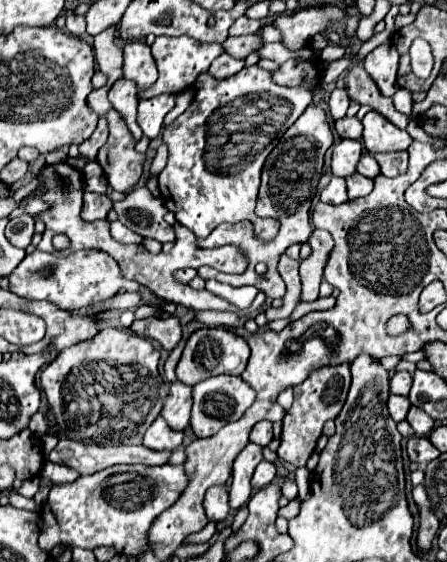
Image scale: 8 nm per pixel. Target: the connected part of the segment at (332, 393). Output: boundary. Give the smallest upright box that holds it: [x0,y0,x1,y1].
[278,365,350,465]

